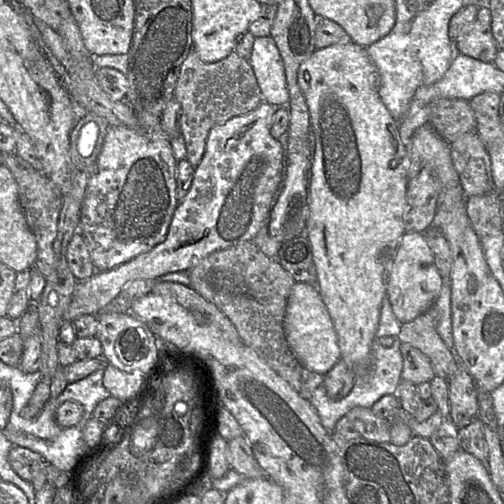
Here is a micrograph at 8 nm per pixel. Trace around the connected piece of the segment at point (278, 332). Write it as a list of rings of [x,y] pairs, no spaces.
[[[242,241],[199,260],[188,275],[190,286],[230,319],[242,342],[252,348],[301,397],[309,400],[314,390],[323,384],[324,376],[305,368],[286,340],[284,318],[295,281],[279,261],[265,255],[252,241]]]

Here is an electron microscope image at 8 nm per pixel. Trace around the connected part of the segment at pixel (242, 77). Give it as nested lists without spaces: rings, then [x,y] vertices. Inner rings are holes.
[[[193,49],[181,66],[174,99],[181,105],[181,136],[187,150],[186,160],[194,168],[202,161],[212,128],[253,111],[263,102],[260,87],[248,60],[233,51],[220,61],[205,63]]]

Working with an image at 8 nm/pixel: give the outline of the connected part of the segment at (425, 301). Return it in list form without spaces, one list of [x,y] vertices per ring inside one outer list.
[[[405,232],[397,243],[397,255],[387,279],[387,297],[396,318],[402,323],[412,321],[432,307],[438,298],[443,279],[435,265],[424,233]]]

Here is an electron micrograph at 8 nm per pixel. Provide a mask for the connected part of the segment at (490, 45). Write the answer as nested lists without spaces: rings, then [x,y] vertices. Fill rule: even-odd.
[[[489,7],[478,8],[474,24],[456,41],[456,52],[493,63],[499,50],[492,33],[492,16]]]

